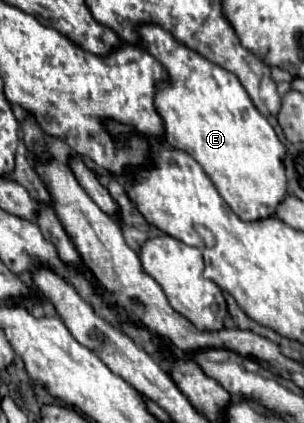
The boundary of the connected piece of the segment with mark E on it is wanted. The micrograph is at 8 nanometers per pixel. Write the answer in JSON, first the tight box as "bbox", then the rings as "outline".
{"bbox":[138,24,288,222],"outline":[[[142,24],[138,28],[142,38],[142,48],[152,54],[170,74],[170,82],[162,82],[156,92],[156,110],[164,120],[164,140],[176,148],[188,152],[214,182],[226,204],[244,222],[258,222],[258,218],[276,216],[276,208],[288,196],[288,182],[282,158],[286,156],[286,146],[270,126],[270,122],[258,112],[246,88],[240,84],[236,74],[230,74],[222,66],[206,60],[198,52],[176,42],[170,32],[154,24]]]}

